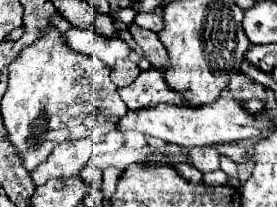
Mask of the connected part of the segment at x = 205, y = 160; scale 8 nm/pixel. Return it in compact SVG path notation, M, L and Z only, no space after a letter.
M206 146L206 148L192 148L188 152L190 160L196 162L196 168L200 172L212 172L212 170L218 170L218 154L214 152L212 146Z

